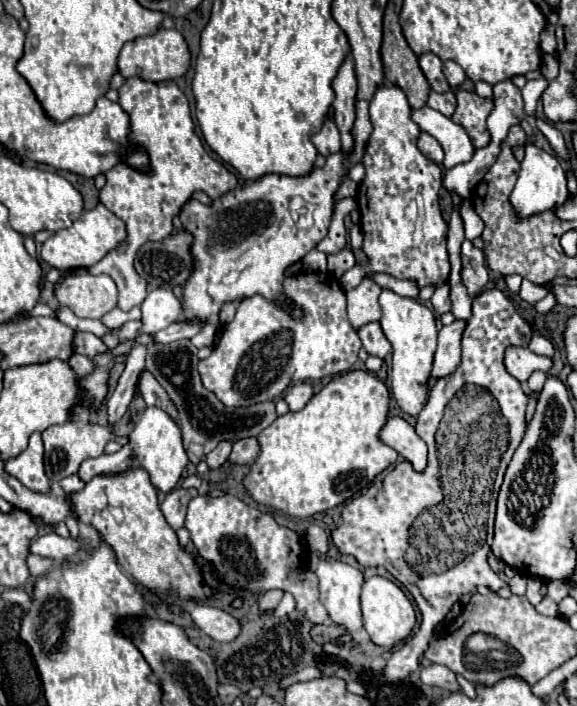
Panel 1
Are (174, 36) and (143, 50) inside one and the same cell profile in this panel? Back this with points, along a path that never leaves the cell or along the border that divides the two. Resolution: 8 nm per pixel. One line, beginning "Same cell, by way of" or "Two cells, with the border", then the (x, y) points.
Same cell, by way of (155, 39)

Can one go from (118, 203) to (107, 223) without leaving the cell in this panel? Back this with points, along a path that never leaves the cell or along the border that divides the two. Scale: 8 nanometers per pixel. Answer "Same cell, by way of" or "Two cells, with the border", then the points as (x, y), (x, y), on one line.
Two cells, with the border (115, 250), (117, 247), (122, 247), (125, 239), (128, 237), (125, 222), (118, 218), (116, 214), (110, 212), (104, 204), (99, 203)

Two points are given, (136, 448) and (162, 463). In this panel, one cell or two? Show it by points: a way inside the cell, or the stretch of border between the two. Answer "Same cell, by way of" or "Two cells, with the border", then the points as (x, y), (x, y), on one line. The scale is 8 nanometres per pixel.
Same cell, by way of (166, 460)

